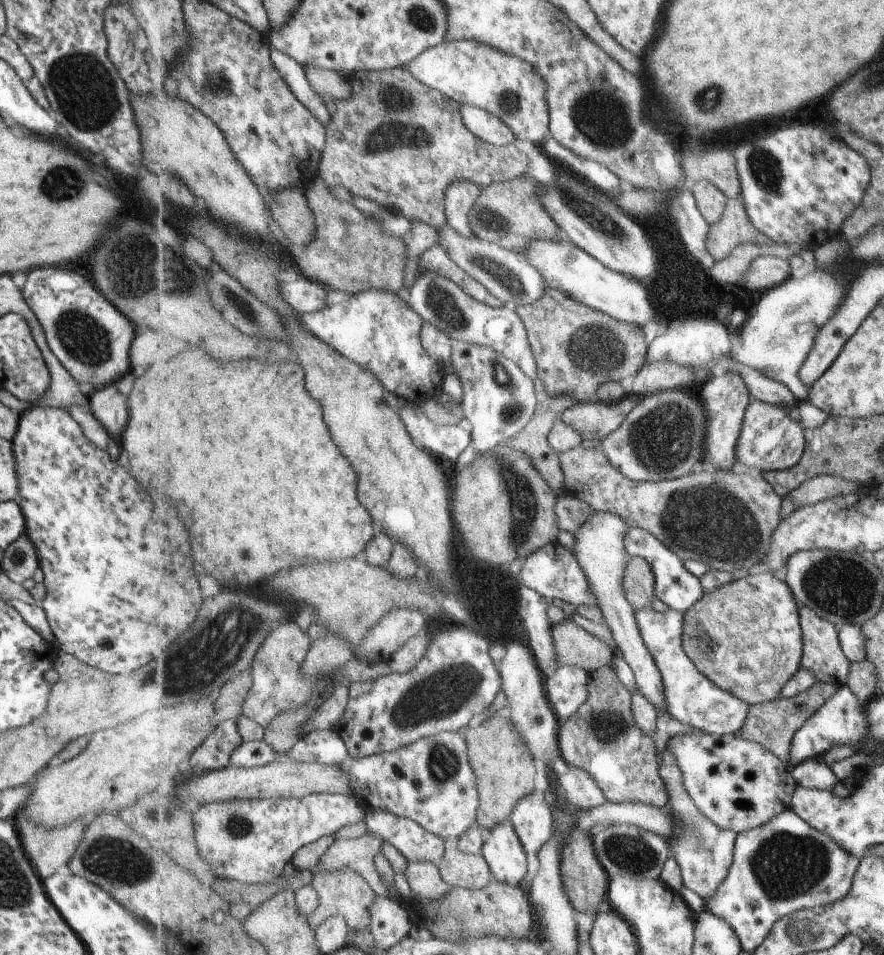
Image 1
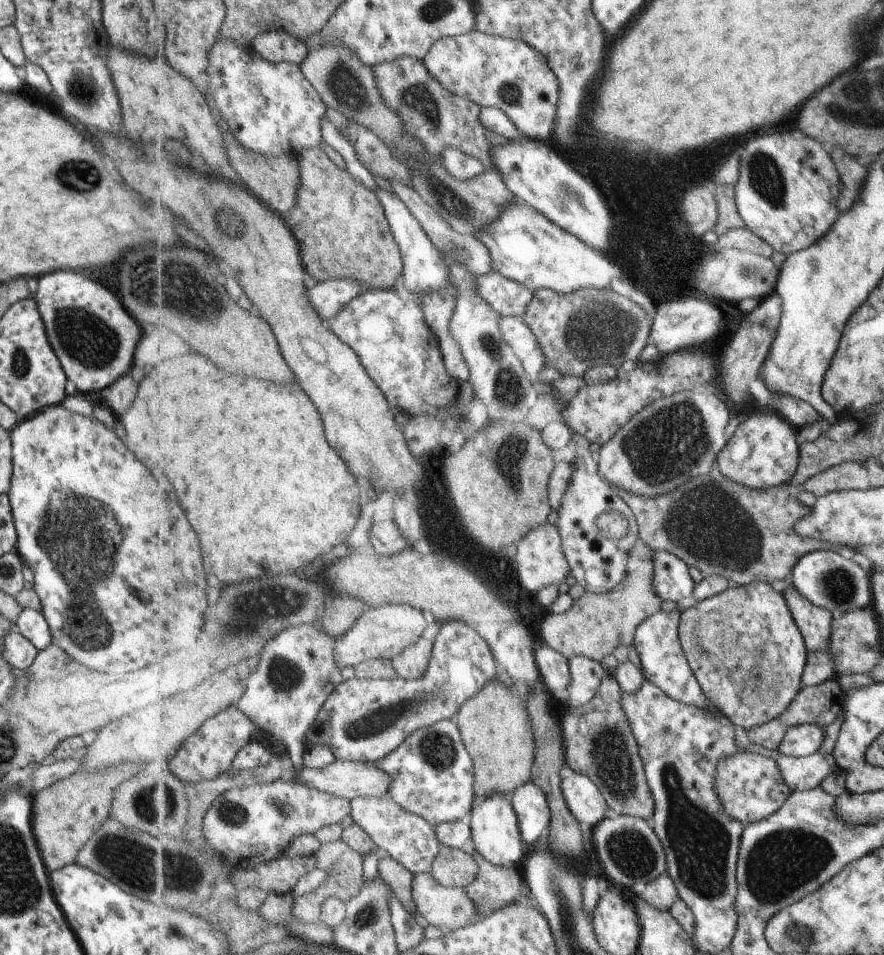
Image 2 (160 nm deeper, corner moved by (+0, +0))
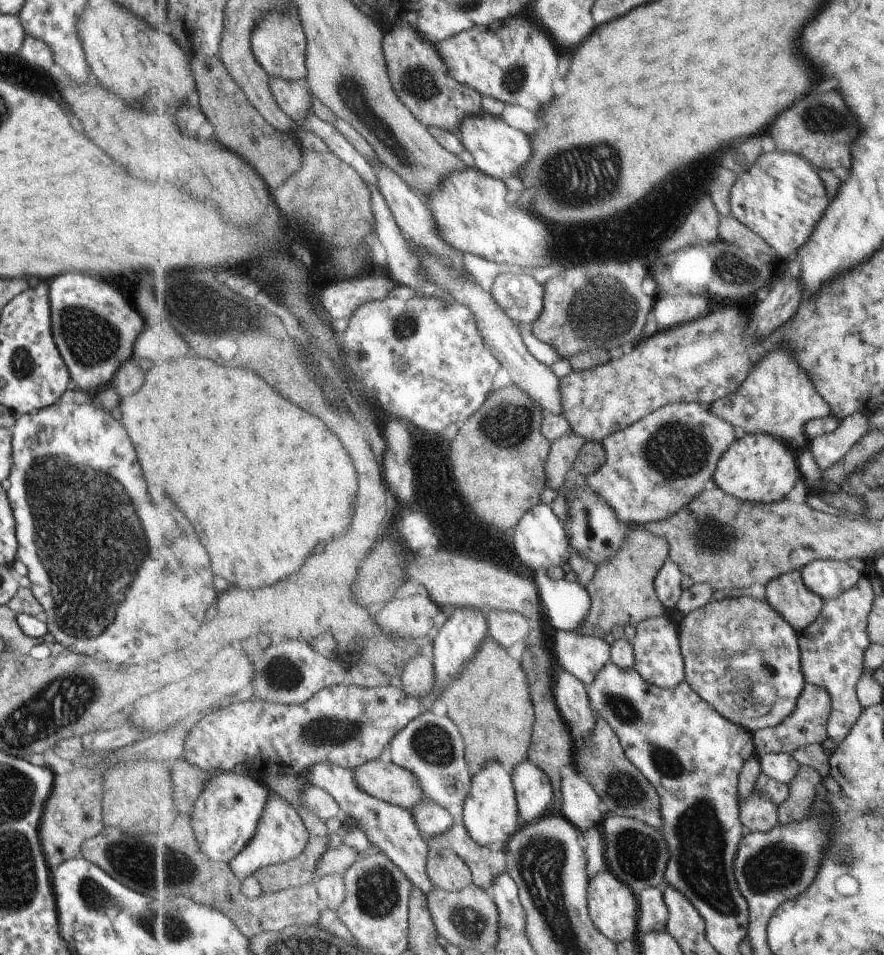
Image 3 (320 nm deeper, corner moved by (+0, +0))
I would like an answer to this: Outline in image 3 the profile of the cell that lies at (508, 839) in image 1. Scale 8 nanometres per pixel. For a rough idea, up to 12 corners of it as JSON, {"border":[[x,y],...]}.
{"border":[[499,761],[473,773],[463,823],[506,849],[521,828],[512,775]]}

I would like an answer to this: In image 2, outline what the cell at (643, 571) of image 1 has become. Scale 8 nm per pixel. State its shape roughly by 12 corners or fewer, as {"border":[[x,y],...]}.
{"border":[[641,541],[626,577],[549,612],[546,644],[603,660],[635,644],[661,611],[654,550]]}

